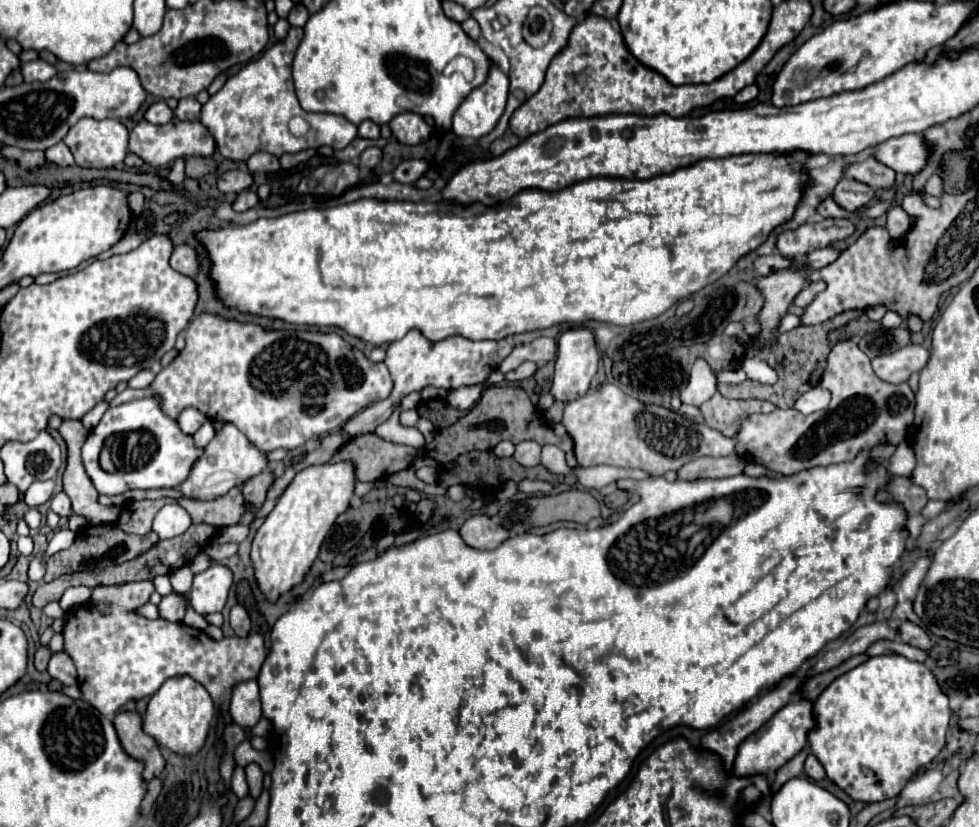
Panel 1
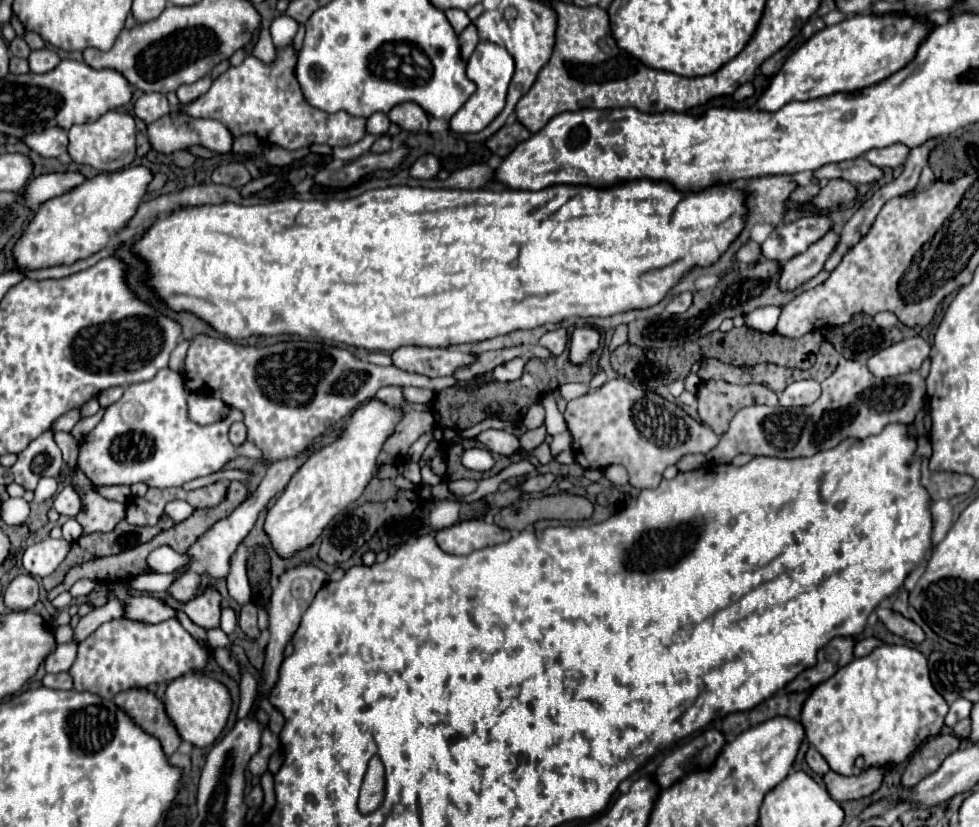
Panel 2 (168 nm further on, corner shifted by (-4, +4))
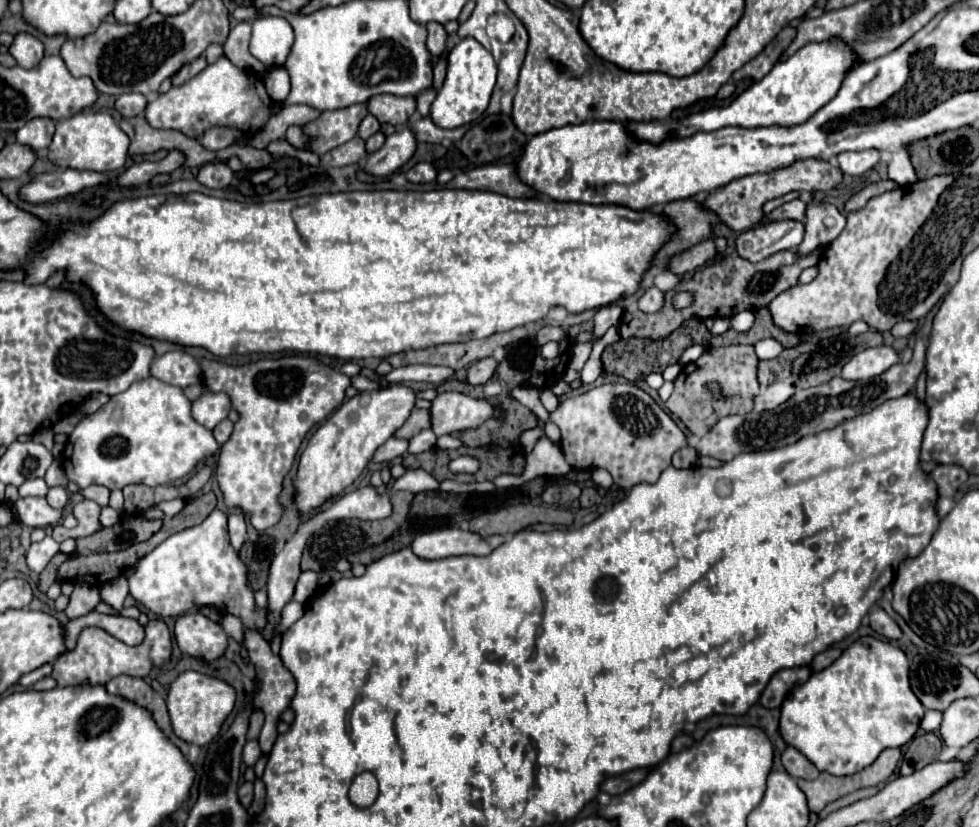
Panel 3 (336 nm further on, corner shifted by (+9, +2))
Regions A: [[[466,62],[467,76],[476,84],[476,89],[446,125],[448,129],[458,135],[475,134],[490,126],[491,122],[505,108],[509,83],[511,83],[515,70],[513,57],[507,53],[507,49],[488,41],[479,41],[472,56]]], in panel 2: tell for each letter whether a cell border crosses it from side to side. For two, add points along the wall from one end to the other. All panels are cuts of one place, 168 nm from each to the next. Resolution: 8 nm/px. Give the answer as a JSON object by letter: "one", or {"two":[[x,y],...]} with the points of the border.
{"A":"one"}

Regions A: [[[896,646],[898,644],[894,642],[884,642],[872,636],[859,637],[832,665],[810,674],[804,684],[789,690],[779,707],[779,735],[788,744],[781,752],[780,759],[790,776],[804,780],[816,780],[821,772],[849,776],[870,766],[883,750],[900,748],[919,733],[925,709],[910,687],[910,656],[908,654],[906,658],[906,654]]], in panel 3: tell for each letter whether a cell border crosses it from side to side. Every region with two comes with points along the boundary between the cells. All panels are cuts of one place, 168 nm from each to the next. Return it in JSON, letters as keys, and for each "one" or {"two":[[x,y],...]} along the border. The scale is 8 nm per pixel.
{"A":{"two":[[787,746],[795,747],[821,771]]}}

